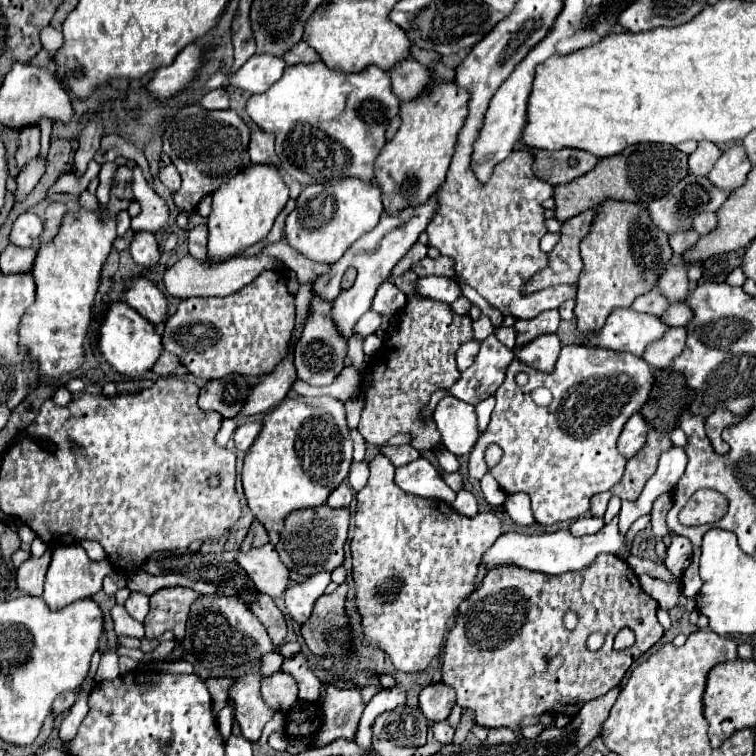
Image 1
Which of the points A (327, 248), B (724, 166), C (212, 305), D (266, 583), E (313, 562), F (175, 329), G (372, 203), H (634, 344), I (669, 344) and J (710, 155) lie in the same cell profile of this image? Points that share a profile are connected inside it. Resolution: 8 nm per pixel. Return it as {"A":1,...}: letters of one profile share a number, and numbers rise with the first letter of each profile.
{"A":1,"B":2,"C":3,"D":4,"E":5,"F":3,"G":1,"H":6,"I":7,"J":8}

